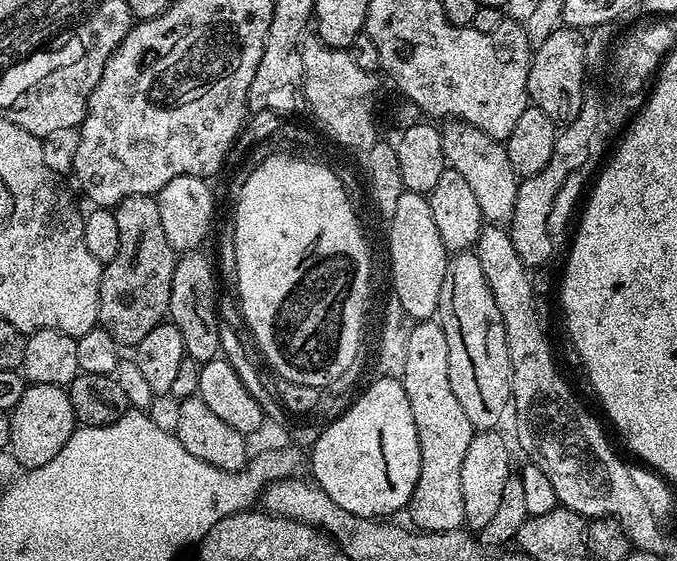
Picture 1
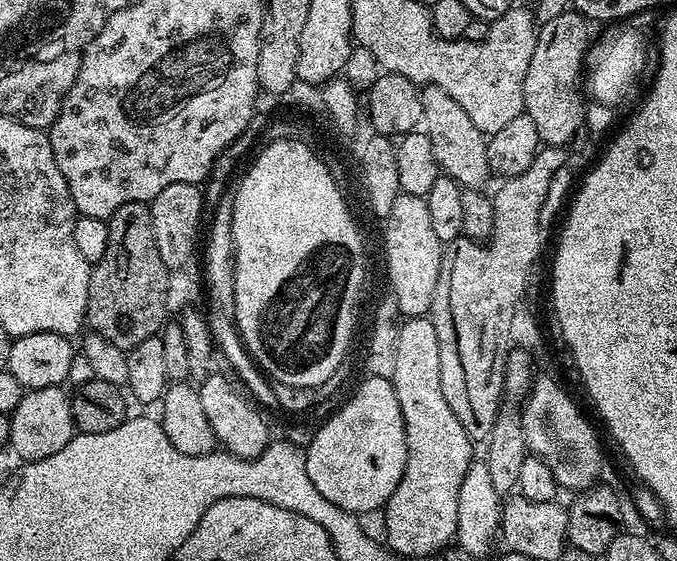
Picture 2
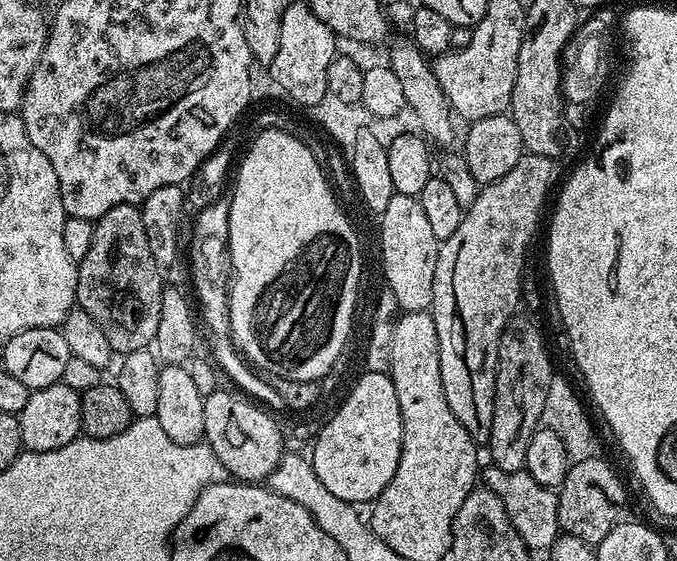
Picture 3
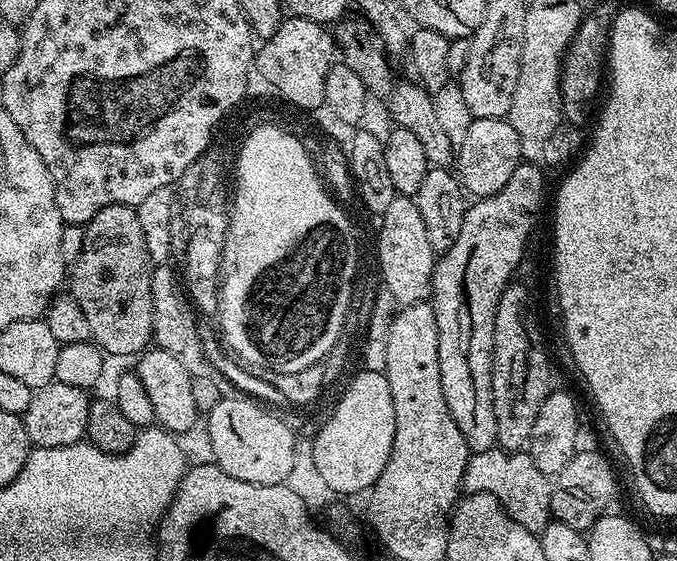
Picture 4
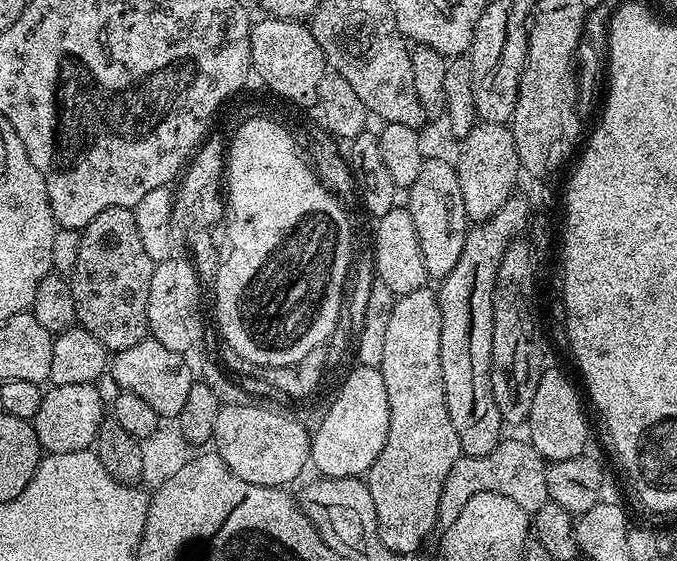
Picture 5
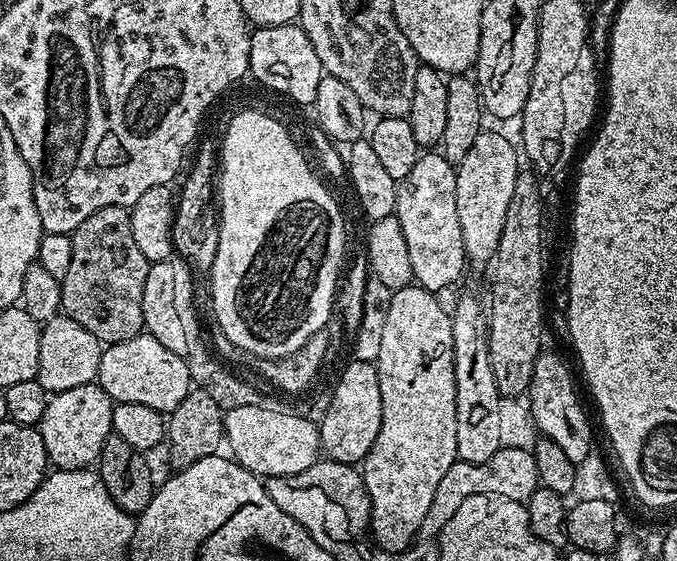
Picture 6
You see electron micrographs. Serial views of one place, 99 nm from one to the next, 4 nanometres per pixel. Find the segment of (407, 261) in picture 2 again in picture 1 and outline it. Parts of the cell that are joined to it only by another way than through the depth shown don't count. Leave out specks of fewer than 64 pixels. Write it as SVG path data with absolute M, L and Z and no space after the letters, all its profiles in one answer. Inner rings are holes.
M405 190L398 198L391 220L386 225L386 241L393 252L396 269L397 300L402 302L403 308L417 315L425 315L428 319L435 317L440 311L440 295L442 281L446 278L446 266L450 255L447 246L442 242L442 234L438 234L438 226L434 226L434 213L430 210L430 202L423 192Z

